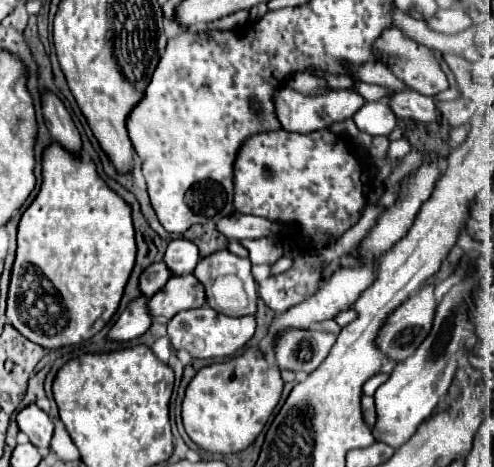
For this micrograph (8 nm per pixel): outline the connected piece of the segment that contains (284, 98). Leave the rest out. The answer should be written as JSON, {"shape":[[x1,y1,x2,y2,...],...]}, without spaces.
{"shape":[[283,87,277,95,277,115,281,119,283,129,295,131,295,133,309,133,309,131,315,131,315,129,331,127,333,123,341,123,343,119,353,117,363,107,363,103,365,103,365,99,351,89,343,89,343,91,331,89,325,95,307,97,307,95,301,95,301,93,297,93,289,87]]}

